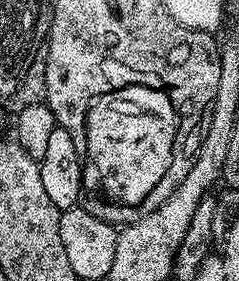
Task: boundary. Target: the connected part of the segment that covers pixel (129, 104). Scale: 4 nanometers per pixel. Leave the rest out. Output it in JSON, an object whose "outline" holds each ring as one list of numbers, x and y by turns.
{"outline":[[121,86,107,94,101,94,90,103,86,112,86,136,84,139,84,158,88,170,94,173,101,193,111,201,133,208,147,199,156,188,156,184,168,172,170,162,174,158,176,134,170,130,161,130,158,126,170,126,176,122,173,101,167,91,157,86]]}

